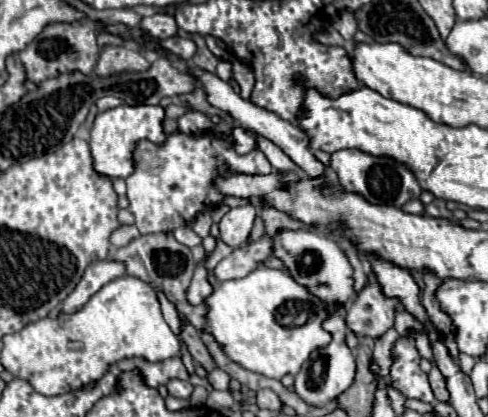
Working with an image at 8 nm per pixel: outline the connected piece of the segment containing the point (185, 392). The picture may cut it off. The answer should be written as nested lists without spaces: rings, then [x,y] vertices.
[[[172,379],[168,381],[168,393],[174,395],[174,397],[182,397],[182,399],[188,399],[192,395],[192,385],[188,381],[180,381],[180,379]]]

